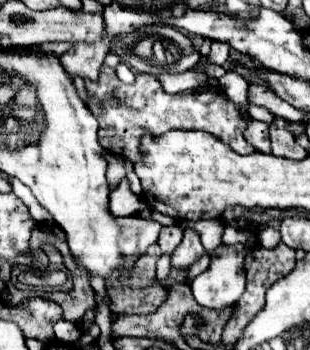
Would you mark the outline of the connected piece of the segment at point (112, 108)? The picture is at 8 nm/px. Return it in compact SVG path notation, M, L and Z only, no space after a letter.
M102 66L100 76L96 82L86 82L88 92L92 94L92 100L88 102L88 108L100 122L100 144L122 158L128 158L130 162L138 162L142 152L138 152L138 144L142 136L160 136L162 132L170 132L174 128L178 130L202 130L216 134L222 142L226 142L234 152L238 154L252 154L256 152L254 146L244 138L244 130L248 126L248 120L238 112L234 102L228 100L228 96L220 88L198 88L188 90L182 94L168 94L164 92L158 78L150 74L136 74L134 84L124 84L118 80L116 72L108 66Z

